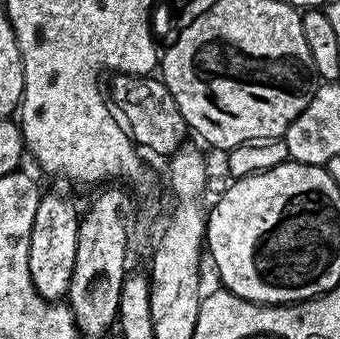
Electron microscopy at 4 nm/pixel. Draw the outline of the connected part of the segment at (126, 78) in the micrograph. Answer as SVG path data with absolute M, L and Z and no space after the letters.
M112 73L109 78L106 81L107 100L118 114L120 124L127 129L128 136L141 150L149 149L168 159L185 148L187 141L184 140L190 137L188 124L182 119L182 111L178 111L178 103L174 103L174 95L170 95L159 76Z

